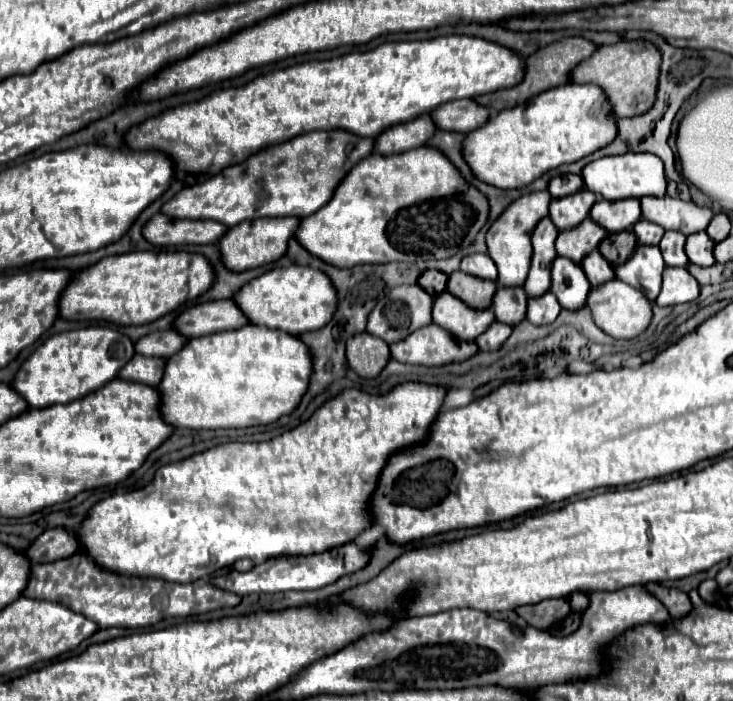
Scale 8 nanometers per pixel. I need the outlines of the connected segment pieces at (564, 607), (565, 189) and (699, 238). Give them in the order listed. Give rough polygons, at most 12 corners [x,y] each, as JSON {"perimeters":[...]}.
{"perimeters":[[[549,598],[515,612],[533,628],[549,630],[571,614],[565,598]],[[563,174],[549,182],[549,194],[563,198],[583,188],[579,174]],[[705,232],[691,234],[685,244],[689,262],[715,264],[711,238]]]}

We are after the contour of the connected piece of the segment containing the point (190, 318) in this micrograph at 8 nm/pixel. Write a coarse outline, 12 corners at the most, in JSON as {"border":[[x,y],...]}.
{"border":[[233,298],[203,302],[175,320],[187,338],[237,330],[249,318]]}

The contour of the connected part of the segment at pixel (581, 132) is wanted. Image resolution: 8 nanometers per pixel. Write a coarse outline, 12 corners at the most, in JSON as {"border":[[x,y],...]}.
{"border":[[571,82],[489,118],[463,156],[525,188],[613,142],[599,86]]}

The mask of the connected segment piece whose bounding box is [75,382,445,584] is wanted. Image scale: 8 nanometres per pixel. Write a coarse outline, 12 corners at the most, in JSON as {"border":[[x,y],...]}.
{"border":[[445,388],[343,390],[97,502],[103,570],[179,584],[371,526]]}

